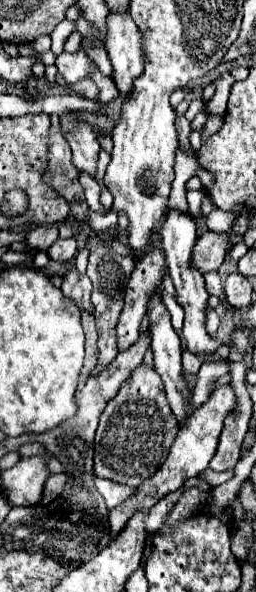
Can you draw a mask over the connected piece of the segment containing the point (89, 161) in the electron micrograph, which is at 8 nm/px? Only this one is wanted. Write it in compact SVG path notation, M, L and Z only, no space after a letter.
M61 116L61 128L65 132L65 138L73 150L73 164L77 170L87 172L95 176L97 172L97 154L99 154L99 142L85 122L75 122L71 116Z

